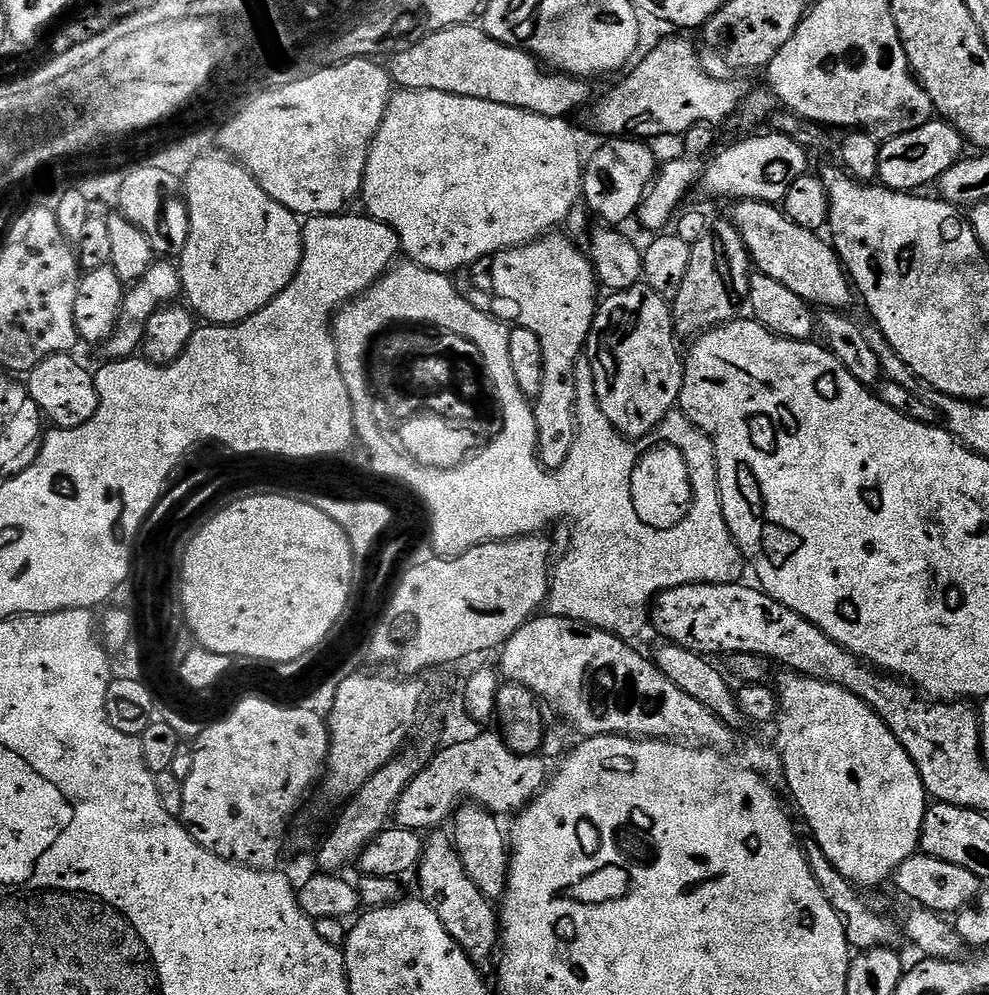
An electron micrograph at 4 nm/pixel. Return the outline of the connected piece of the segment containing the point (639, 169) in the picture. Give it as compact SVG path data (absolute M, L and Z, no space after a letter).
M612 138L597 150L592 161L582 168L582 200L597 216L597 221L608 226L620 226L623 220L637 215L653 180L656 179L658 163L656 156L647 148L647 143L636 138Z

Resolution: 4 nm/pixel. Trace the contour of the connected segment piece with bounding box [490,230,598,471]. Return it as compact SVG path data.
M553 230L538 240L532 241L531 244L524 244L520 248L507 248L504 252L498 252L495 256L491 257L490 265L492 264L492 292L500 300L505 300L506 303L512 304L512 308L516 311L515 323L521 328L530 330L538 338L538 342L542 346L542 358L544 359L544 377L542 378L542 390L534 397L534 407L532 413L535 418L536 437L537 437L537 453L540 458L541 464L549 471L556 471L562 467L566 458L569 457L569 452L573 446L573 438L575 436L575 423L576 423L576 364L581 359L582 353L585 351L588 335L591 334L592 320L595 318L596 310L598 307L598 281L596 272L592 269L592 261L588 259L583 251L580 252L576 249L576 244L568 236L563 236L563 231Z

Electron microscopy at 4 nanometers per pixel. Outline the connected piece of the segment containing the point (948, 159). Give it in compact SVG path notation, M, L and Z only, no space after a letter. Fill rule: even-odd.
M933 118L919 128L893 135L880 144L879 183L885 188L909 194L923 189L920 188L923 184L935 185L940 175L961 159L963 148L966 148L966 141L955 126L947 120Z

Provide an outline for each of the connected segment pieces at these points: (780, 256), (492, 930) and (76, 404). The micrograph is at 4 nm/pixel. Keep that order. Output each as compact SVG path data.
M741 200L735 205L736 208L730 213L730 219L742 234L742 242L746 246L751 263L756 264L761 273L774 282L782 282L786 290L794 290L798 298L802 298L808 304L819 306L824 310L844 310L847 304L854 300L854 288L846 275L840 258L836 254L836 249L832 247L827 239L823 240L823 235L806 230L798 226L790 217L784 215L783 211L775 204L762 204L758 200Z
M436 830L429 836L432 837L429 840L427 837L423 841L420 862L414 872L414 876L420 879L419 895L430 906L430 910L434 910L434 914L438 914L442 926L446 926L446 934L450 934L450 938L454 938L454 942L458 942L458 946L462 946L462 950L470 957L477 969L484 970L488 963L490 963L489 965L493 963L498 952L500 922L497 909L494 907L493 901L486 899L482 890L478 890L478 886L474 886L474 882L470 882L470 874L466 874L466 866L462 866L462 858L456 853L456 846L452 843L451 835L447 831Z
M72 354L47 356L26 376L28 393L32 401L40 407L41 417L45 421L53 420L51 423L58 428L77 428L90 422L100 405L93 373L87 372L74 357Z

